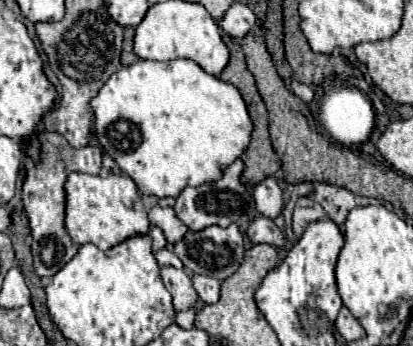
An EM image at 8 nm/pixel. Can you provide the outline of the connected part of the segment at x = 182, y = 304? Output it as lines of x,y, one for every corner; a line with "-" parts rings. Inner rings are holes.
162,267
162,281
174,299
176,311
186,311
196,305
198,293
194,291
192,279
186,271
174,267

